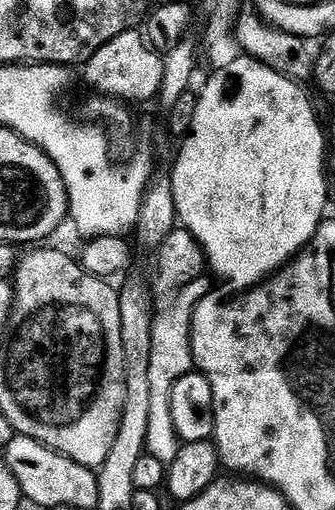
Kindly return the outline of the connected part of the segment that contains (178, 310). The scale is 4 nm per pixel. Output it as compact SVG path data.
M204 276L198 278L197 280L193 280L189 284L180 286L178 290L174 291L174 293L170 295L171 299L169 299L168 302L160 308L160 310L158 307L157 313L154 315L154 317L152 317L151 320L151 355L149 356L149 428L147 429L147 445L145 450L148 455L152 454L152 456L156 458L154 461L163 468L168 468L173 464L173 460L177 458L177 454L181 445L181 439L179 437L179 433L177 432L177 428L173 428L173 408L171 407L171 393L173 392L173 384L177 384L177 380L181 380L181 376L190 374L196 369L195 357L193 356L193 348L191 347L191 317L195 311L196 304L198 304L201 299L206 298L208 294L212 293L213 286L211 286L210 281L212 282L210 277Z

